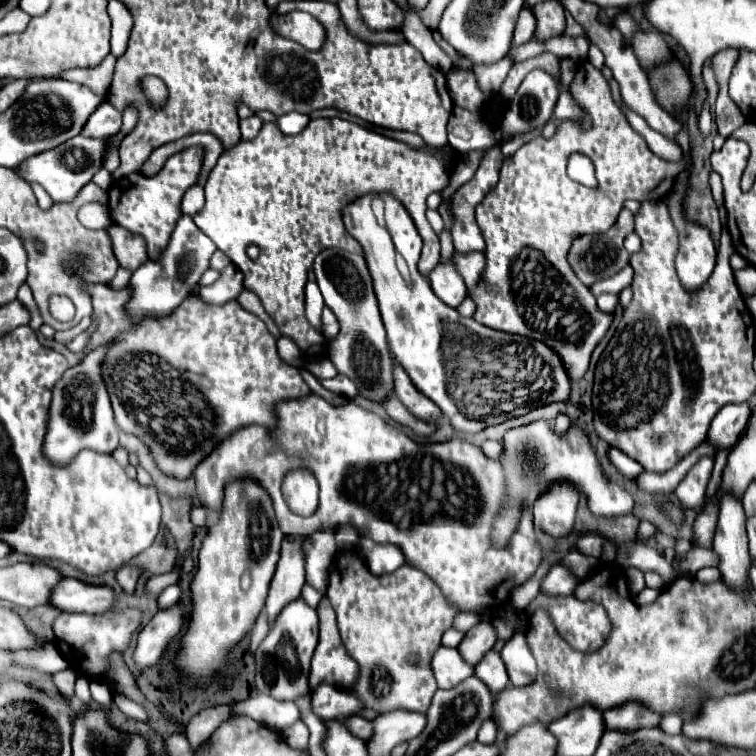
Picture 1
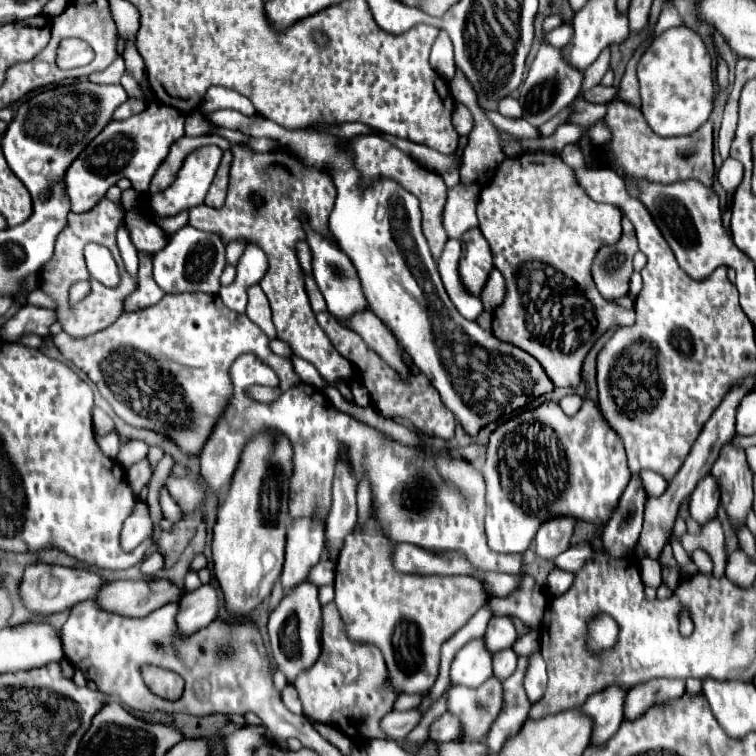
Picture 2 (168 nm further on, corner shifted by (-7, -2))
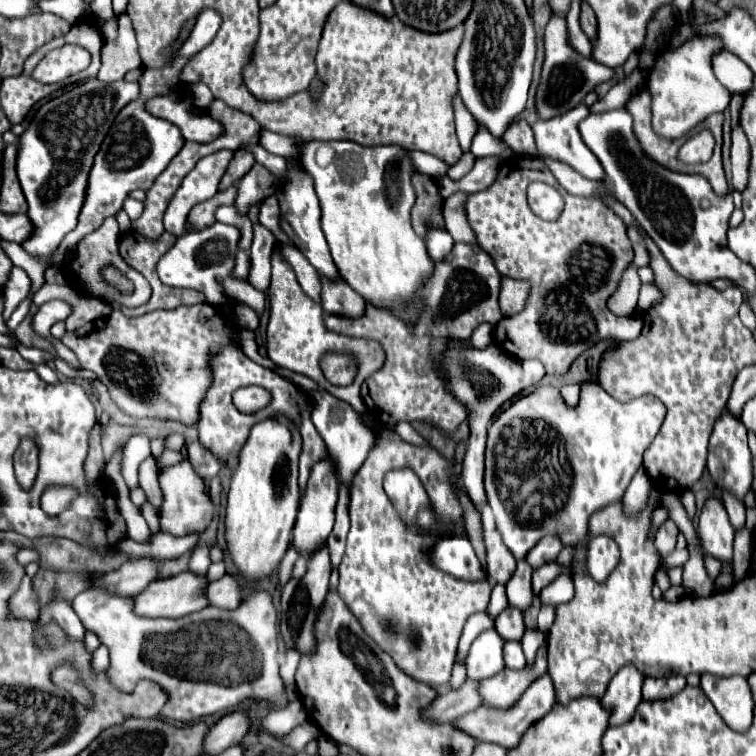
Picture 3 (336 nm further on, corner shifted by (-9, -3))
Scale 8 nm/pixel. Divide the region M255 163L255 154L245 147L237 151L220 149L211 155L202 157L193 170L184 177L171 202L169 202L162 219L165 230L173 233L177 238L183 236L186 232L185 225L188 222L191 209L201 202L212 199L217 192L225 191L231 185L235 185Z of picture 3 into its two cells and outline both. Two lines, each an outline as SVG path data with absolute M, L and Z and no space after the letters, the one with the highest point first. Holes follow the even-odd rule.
M244 147L234 151L230 166L227 168L226 174L221 178L221 182L219 182L219 192L225 191L231 185L239 182L239 179L248 173L255 163L255 154L250 149Z
M220 149L202 157L197 165L179 184L171 202L165 210L162 222L165 230L180 237L185 234L188 215L195 205L212 199L219 192L219 182L226 174L234 151Z

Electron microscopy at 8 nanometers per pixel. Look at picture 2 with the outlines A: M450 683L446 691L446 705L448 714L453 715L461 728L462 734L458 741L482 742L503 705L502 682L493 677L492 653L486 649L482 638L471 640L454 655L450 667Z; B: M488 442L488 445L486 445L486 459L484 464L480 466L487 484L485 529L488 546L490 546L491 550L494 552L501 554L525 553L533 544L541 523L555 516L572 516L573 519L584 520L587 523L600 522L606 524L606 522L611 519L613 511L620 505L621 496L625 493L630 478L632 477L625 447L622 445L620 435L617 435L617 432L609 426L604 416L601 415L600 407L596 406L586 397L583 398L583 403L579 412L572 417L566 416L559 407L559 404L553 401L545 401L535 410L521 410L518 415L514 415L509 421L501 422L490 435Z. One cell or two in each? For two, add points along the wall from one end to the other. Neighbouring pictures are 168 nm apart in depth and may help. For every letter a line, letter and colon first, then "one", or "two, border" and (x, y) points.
A: two, border (492, 677), (489, 677), (476, 687), (467, 687), (459, 684), (451, 685)
B: one

